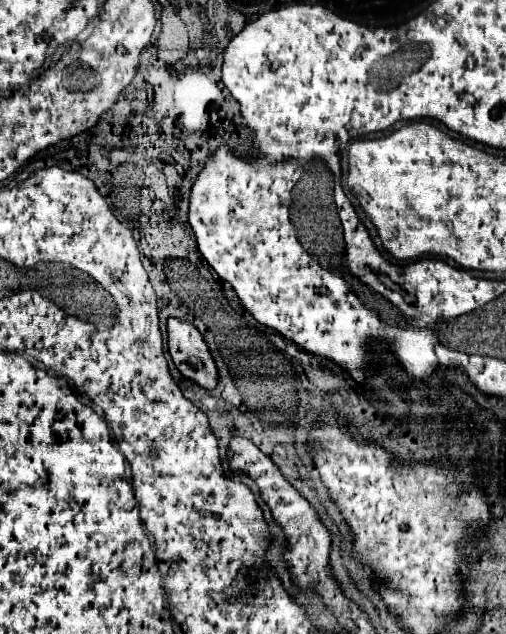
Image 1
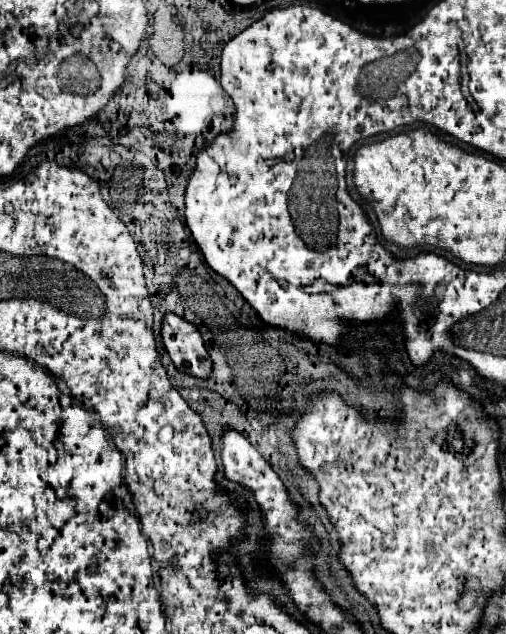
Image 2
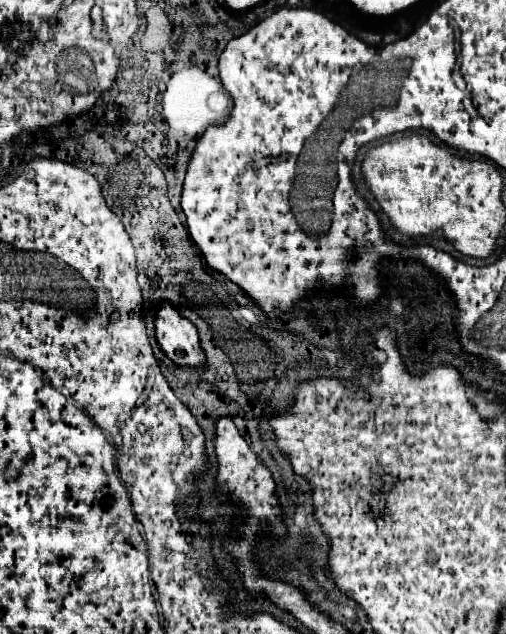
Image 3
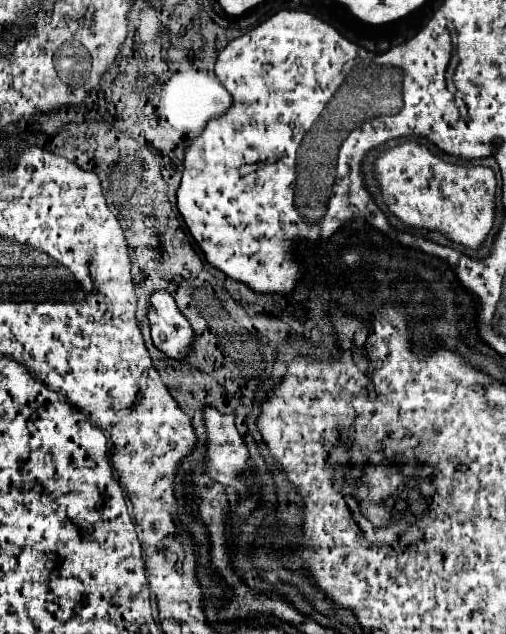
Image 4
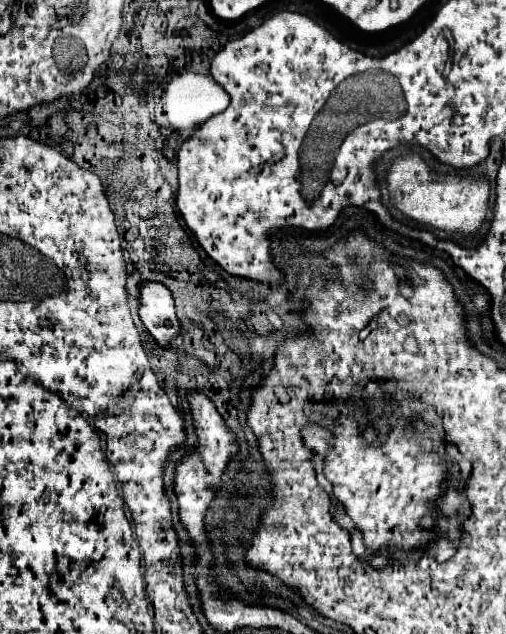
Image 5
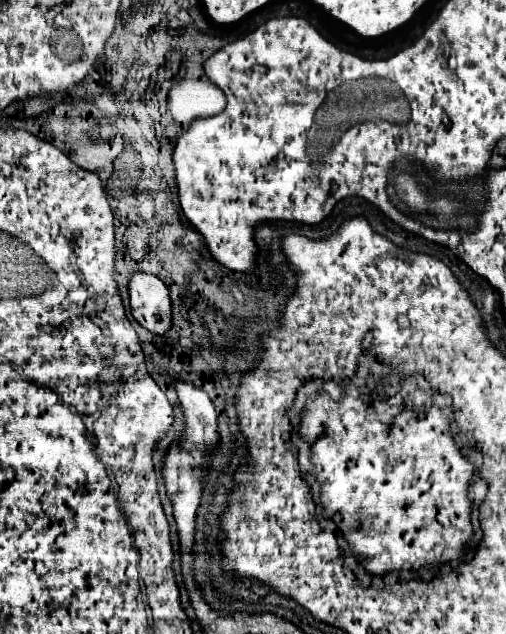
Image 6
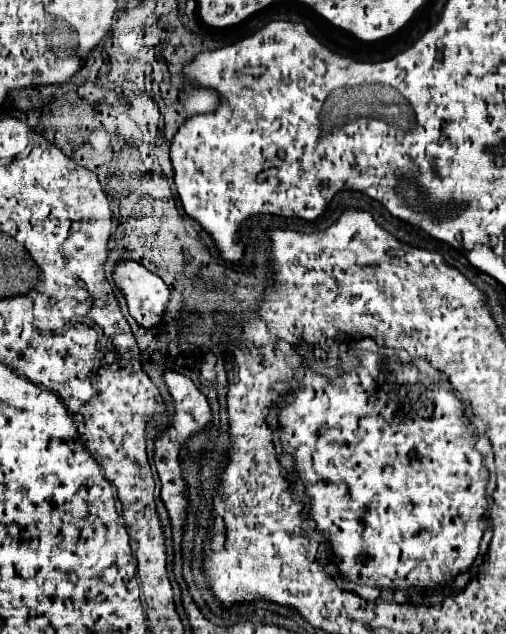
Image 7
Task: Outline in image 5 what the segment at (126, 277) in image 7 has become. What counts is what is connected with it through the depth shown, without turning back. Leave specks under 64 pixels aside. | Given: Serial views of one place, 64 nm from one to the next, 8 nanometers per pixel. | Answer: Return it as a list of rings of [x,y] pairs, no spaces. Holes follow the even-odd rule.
[[[142,282],[138,292],[138,314],[142,324],[158,340],[158,344],[166,346],[180,332],[180,322],[176,318],[170,290],[162,282]]]

